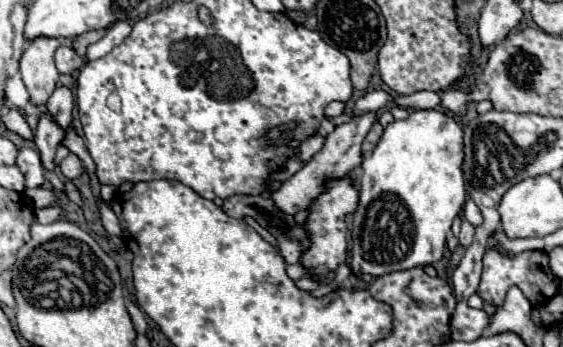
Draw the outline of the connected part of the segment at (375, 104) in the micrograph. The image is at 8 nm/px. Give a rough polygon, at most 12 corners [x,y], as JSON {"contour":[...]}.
{"contour":[[384,90],[366,92],[356,100],[352,114],[378,112],[390,100]]}

